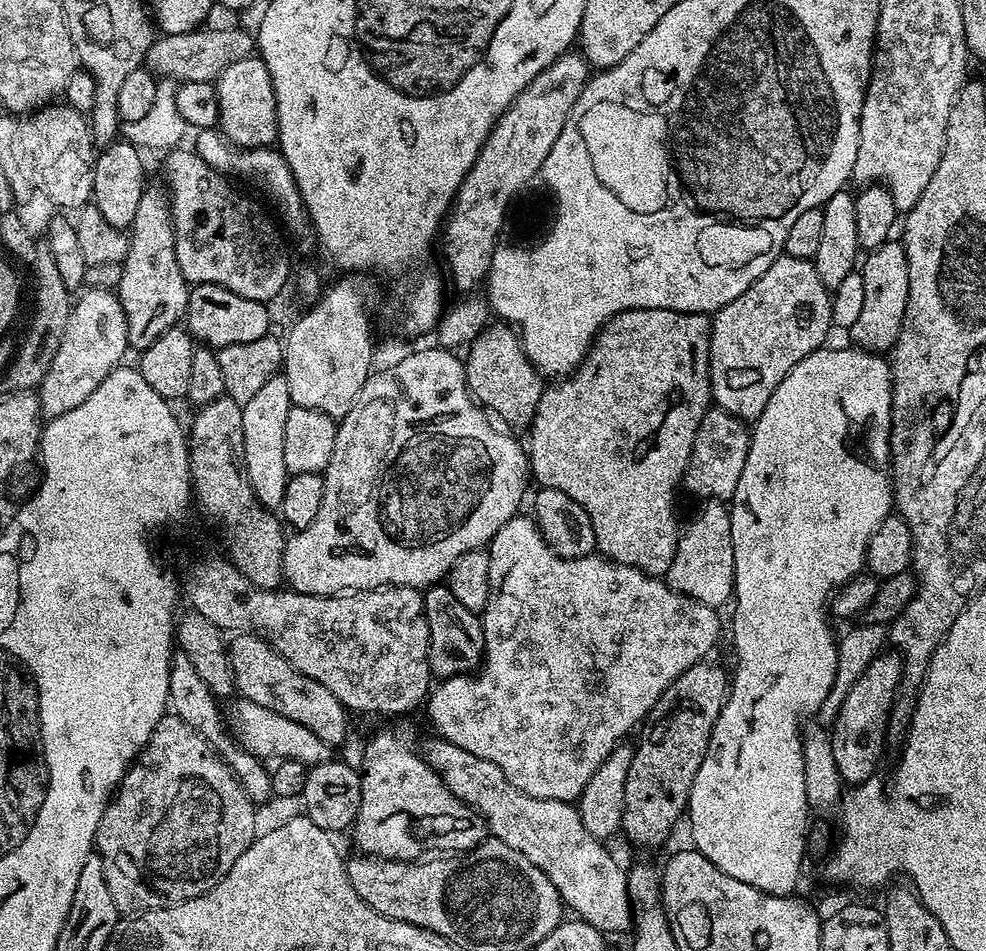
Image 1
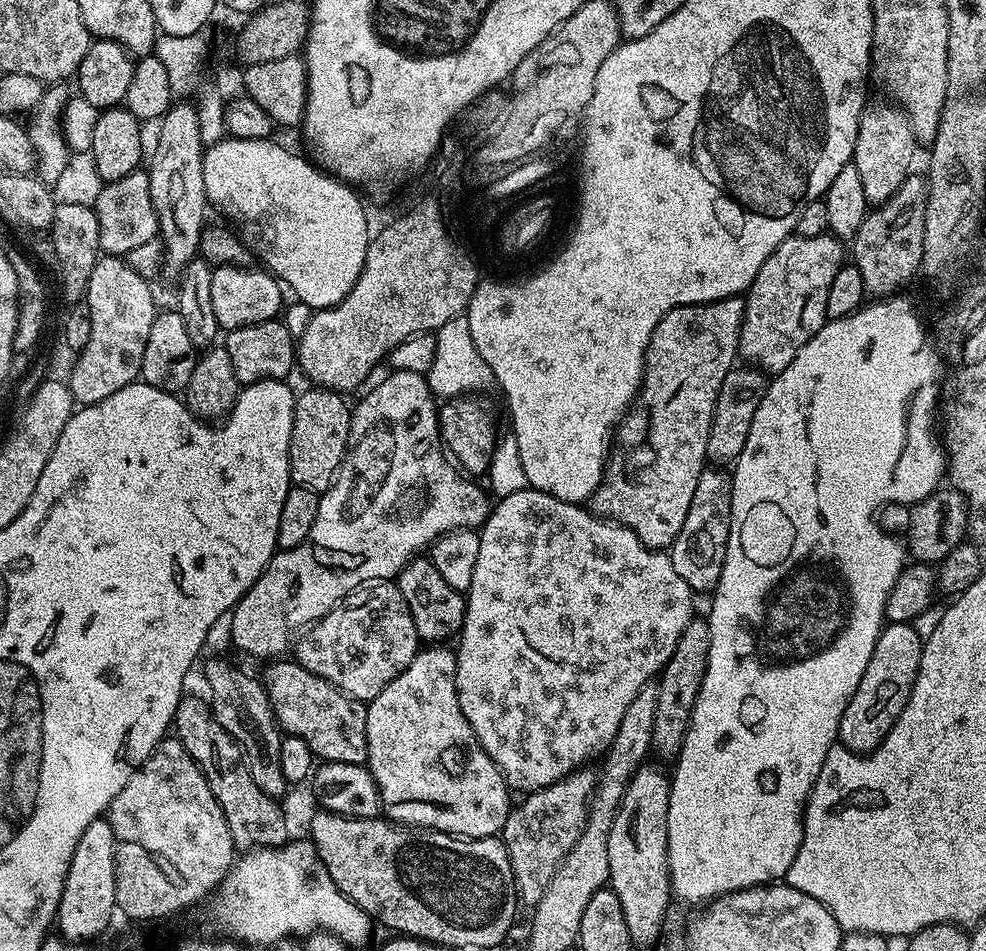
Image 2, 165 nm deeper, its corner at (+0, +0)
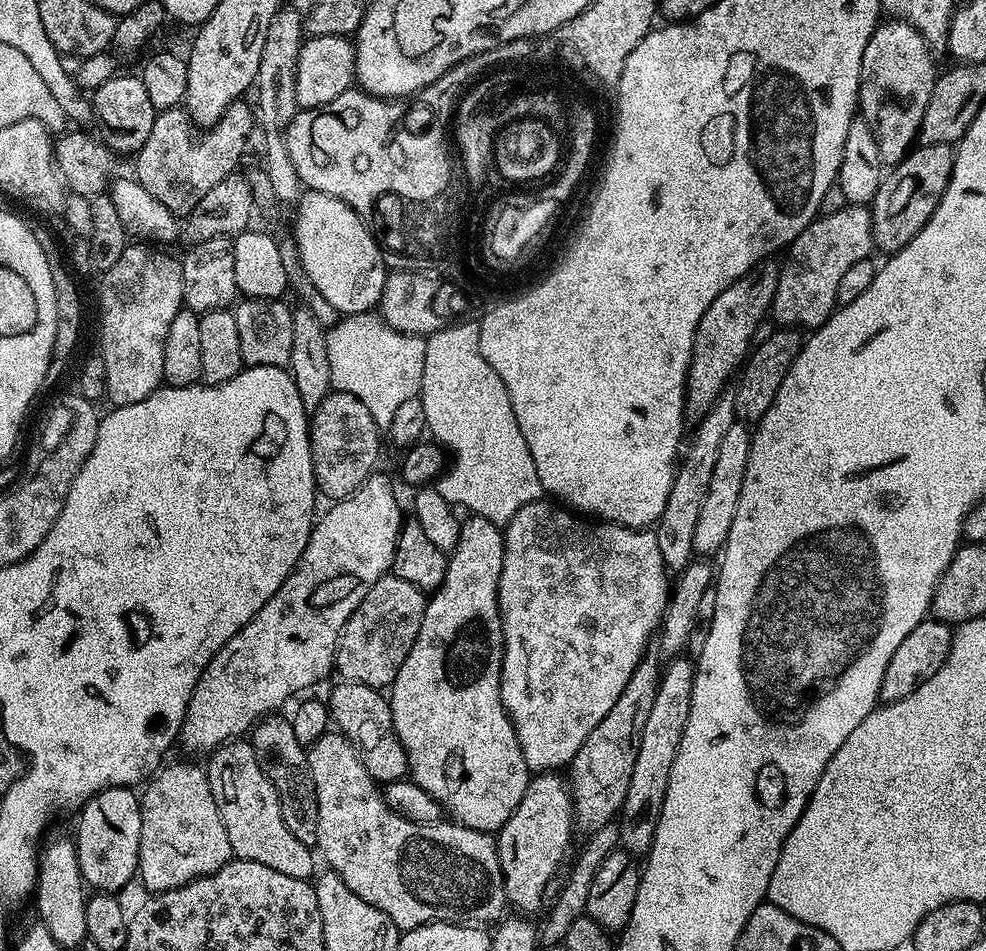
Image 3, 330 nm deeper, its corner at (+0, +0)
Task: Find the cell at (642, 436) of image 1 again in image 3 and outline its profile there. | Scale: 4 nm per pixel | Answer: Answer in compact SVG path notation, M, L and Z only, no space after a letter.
M775 259L760 260L749 272L742 274L742 278L726 286L726 290L722 290L718 298L710 302L706 314L702 314L702 322L698 322L698 330L694 334L692 361L688 367L686 408L689 413L704 413L725 391L727 384L724 383L737 375L753 347L752 335L760 319L769 315L779 277L780 264Z

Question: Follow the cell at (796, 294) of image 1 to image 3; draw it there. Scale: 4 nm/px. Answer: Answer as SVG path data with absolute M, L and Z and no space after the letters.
M849 204L847 208L838 210L838 214L817 215L816 219L811 220L806 226L806 230L802 230L802 234L798 234L798 238L792 240L786 252L789 254L788 261L780 264L778 290L774 294L770 309L771 319L776 319L777 325L780 326L799 326L801 329L815 330L825 324L838 307L836 295L842 274L846 274L846 269L854 266L854 262L869 259L873 255L872 213L865 205Z

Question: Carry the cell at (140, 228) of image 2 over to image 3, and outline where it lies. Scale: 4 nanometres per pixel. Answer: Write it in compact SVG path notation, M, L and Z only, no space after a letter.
M243 99L236 100L228 107L224 117L203 134L194 131L193 122L183 107L157 112L150 138L146 138L139 152L135 153L134 178L176 217L187 217L212 187L218 186L222 178L233 175L239 169L236 167L248 148L252 124L254 128L253 105L244 103Z

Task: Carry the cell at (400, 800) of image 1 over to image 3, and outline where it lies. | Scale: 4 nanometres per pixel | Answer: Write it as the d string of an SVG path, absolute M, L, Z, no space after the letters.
M469 515L461 523L458 546L448 556L446 566L446 578L442 578L440 587L427 597L424 605L424 617L422 626L418 630L418 638L414 638L414 646L410 654L406 654L406 662L402 662L402 670L394 678L390 685L390 699L388 705L392 711L392 725L396 731L396 737L402 742L402 746L408 755L408 771L410 778L426 794L430 794L445 813L448 812L453 821L464 824L479 832L489 834L499 833L500 828L514 814L518 802L522 802L522 794L526 794L526 786L530 779L530 770L526 766L526 758L522 758L522 746L518 742L518 734L512 725L512 719L504 709L502 694L500 693L500 675L502 674L502 658L504 657L504 631L502 630L502 618L498 606L498 582L502 574L502 558L504 557L504 533L501 525L490 522L481 516Z

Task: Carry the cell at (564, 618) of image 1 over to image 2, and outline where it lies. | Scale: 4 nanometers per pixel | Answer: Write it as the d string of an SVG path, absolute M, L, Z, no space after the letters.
M527 487L509 496L499 497L479 533L480 546L478 562L474 564L474 582L466 593L464 627L458 633L460 648L455 649L458 702L482 750L490 754L509 785L515 791L517 788L520 794L537 792L565 780L577 768L585 767L591 756L596 756L599 752L600 755L607 753L611 748L618 734L618 726L622 726L626 706L634 702L642 686L653 683L663 672L666 662L670 662L670 654L674 654L674 646L678 646L678 638L682 638L682 632L694 618L694 593L674 570L674 562L667 551L647 548L638 538L638 534L634 534L626 526L613 524L587 507L562 502L536 488Z

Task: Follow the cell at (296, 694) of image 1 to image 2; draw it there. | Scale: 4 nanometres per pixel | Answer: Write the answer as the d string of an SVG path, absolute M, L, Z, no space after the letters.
M282 658L271 663L262 675L276 720L287 735L302 738L312 753L324 762L350 762L367 765L368 738L366 734L367 707L344 692L339 692L330 682L310 674L292 658Z

